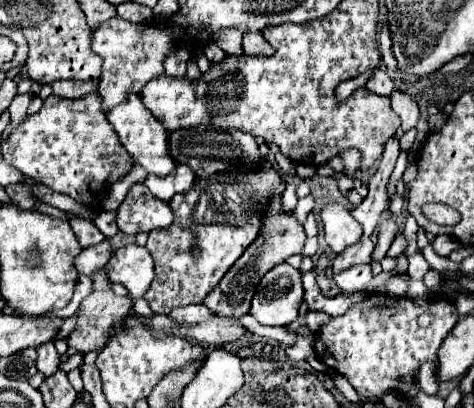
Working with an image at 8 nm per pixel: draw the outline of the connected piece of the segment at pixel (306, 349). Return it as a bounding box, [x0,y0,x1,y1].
[285,336,314,361]

